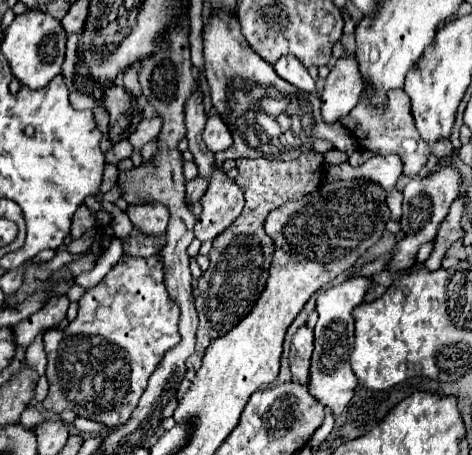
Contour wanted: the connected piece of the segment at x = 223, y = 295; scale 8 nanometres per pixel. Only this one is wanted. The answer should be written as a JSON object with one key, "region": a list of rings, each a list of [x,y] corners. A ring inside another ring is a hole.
{"region":[[[306,152],[296,160],[268,160],[268,158],[238,158],[236,182],[242,186],[246,196],[246,206],[242,214],[228,226],[220,236],[214,238],[210,250],[210,268],[202,274],[194,288],[196,312],[198,312],[198,332],[196,332],[196,352],[188,358],[186,368],[198,370],[202,356],[214,338],[230,332],[256,304],[266,288],[268,270],[274,254],[274,242],[264,230],[264,222],[270,210],[286,204],[290,200],[300,200],[308,192],[314,192],[322,182],[322,154]]]}

